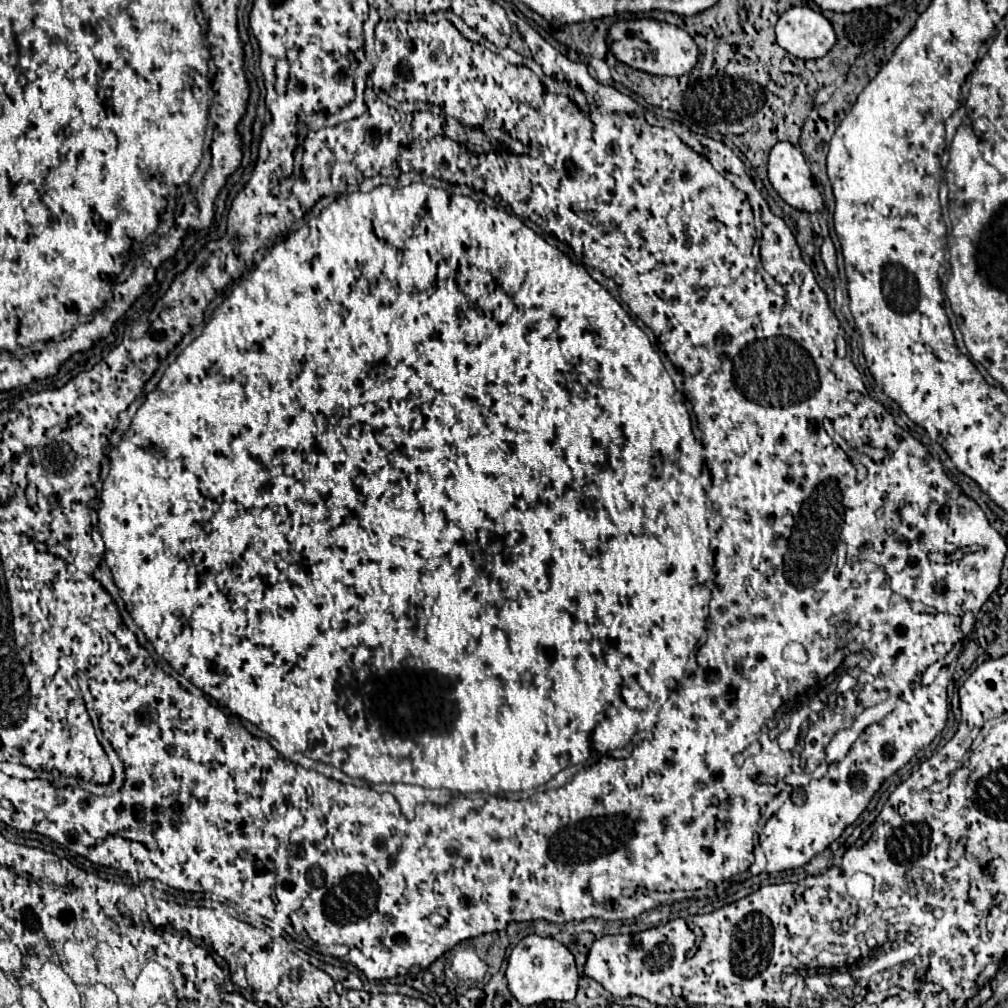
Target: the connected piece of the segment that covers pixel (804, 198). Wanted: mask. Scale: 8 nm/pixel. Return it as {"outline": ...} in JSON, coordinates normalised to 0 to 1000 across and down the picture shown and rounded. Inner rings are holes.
{"outline":[[[771,141],[763,153],[763,181],[769,190],[787,206],[795,210],[813,210],[816,194],[807,181],[805,169],[785,141]]]}

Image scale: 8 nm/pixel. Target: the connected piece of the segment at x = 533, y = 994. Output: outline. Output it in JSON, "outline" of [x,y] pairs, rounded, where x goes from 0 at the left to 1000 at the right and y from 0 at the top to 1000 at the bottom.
{"outline":[[[525,927],[507,944],[501,962],[503,978],[517,996],[535,996],[541,992],[568,992],[572,984],[572,960],[568,946],[549,931]]]}

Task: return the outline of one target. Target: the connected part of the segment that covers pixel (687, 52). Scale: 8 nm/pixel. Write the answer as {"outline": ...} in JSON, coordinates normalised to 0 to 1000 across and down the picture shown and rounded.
{"outline":[[[642,18],[612,22],[604,30],[602,44],[614,62],[618,62],[626,67],[632,67],[636,71],[650,73],[650,75],[684,73],[693,60],[693,48],[680,30],[666,26],[662,22],[652,22],[652,20],[642,20]]]}

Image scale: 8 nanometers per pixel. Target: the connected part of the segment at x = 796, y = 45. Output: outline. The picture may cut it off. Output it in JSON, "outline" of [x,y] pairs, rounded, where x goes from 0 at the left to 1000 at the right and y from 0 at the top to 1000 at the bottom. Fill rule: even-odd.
{"outline":[[[801,6],[783,8],[771,22],[771,44],[797,60],[816,58],[830,42],[824,22]]]}

